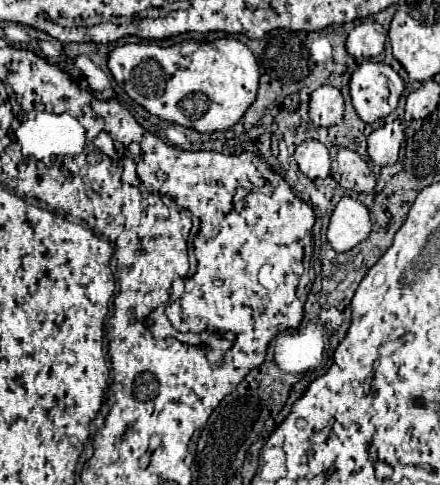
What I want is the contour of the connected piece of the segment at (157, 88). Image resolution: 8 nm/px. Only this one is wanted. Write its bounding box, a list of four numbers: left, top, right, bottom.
[108,37,260,133]

